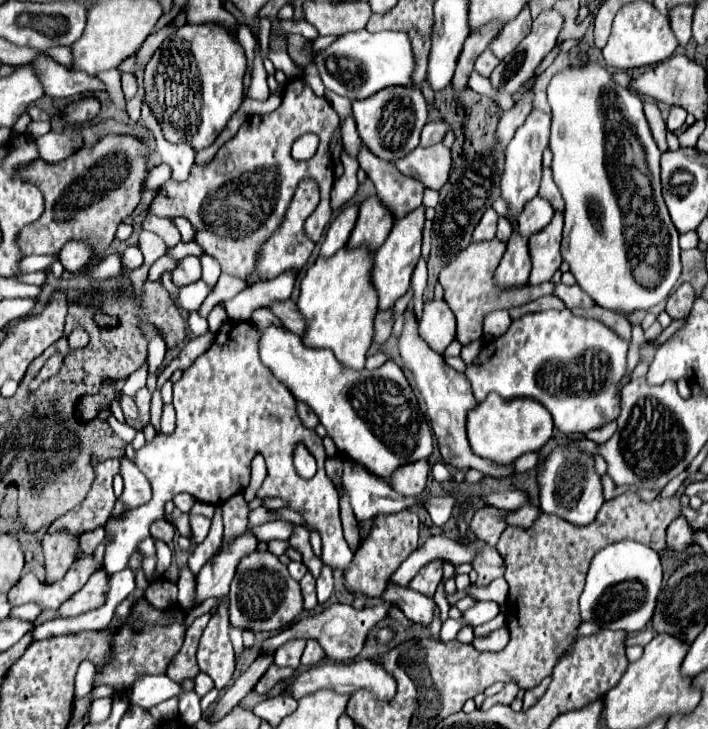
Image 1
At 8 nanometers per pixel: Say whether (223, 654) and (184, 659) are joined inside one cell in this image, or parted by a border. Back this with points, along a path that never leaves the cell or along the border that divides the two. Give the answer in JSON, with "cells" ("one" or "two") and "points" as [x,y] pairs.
{"cells":"two","points":[[200,671],[196,659],[196,651],[204,629],[207,627],[212,616]]}

